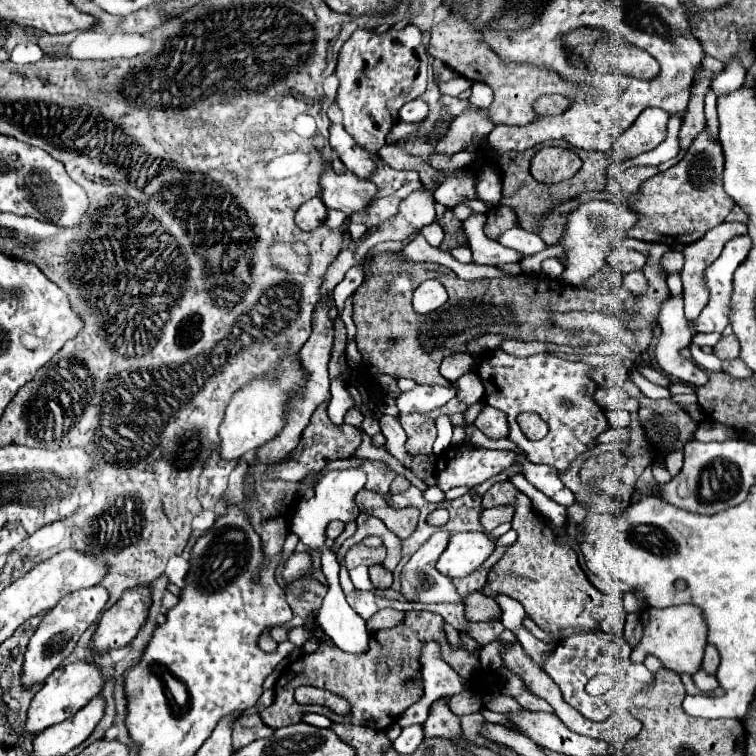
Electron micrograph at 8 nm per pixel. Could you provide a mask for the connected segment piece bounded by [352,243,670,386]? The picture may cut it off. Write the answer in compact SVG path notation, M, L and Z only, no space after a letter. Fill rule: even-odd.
M650 245L648 261L642 269L648 279L648 289L642 297L628 293L628 301L622 301L618 311L610 309L602 295L586 291L584 287L576 289L570 285L562 285L558 279L544 277L544 273L464 281L452 269L436 263L404 263L400 259L400 253L378 253L364 269L364 281L352 297L354 323L358 327L356 345L364 365L370 369L372 375L388 373L396 377L410 377L416 383L448 386L451 382L438 371L440 361L454 353L468 353L468 341L484 333L498 333L518 341L544 341L570 347L602 343L602 337L596 333L562 329L552 319L552 313L556 311L602 311L620 317L628 315L630 321L626 321L626 325L634 331L636 341L650 341L650 325L656 323L656 313L662 301L670 295L666 285L666 271L660 265L660 259L668 249L668 245ZM426 279L438 279L448 291L448 301L438 311L418 315L412 309L410 291L414 291Z

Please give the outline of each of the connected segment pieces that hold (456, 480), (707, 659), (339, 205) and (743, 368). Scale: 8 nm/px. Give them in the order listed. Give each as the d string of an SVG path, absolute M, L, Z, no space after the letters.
M462 443L462 445L452 445L448 449L444 449L436 461L436 479L438 479L438 487L428 487L424 491L424 497L428 502L439 503L445 500L444 492L452 487L476 487L480 483L484 483L486 479L506 471L508 467L512 467L516 463L516 453L512 451L490 451L472 443Z
M708 645L706 647L706 655L704 655L704 671L708 675L714 675L718 671L718 665L720 665L720 655L716 651L714 645Z
M330 165L320 179L322 201L328 209L344 211L346 215L362 213L368 209L370 201L378 195L378 187L372 181L358 181L352 173L336 175Z
M734 359L734 361L722 361L722 371L726 371L728 375L734 375L738 379L750 377L752 369L742 361L742 359Z

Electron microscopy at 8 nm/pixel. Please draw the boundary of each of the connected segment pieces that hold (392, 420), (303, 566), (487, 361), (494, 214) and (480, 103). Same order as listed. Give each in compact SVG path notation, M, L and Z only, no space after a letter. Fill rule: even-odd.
M383 415L379 420L381 432L386 438L386 450L393 455L405 468L411 469L412 458L405 450L406 433L398 418Z
M292 553L286 561L286 567L284 567L284 579L288 583L292 583L294 579L298 579L304 571L308 571L312 565L310 565L310 555L308 553Z
M494 351L492 355L482 359L482 363L478 365L478 375L484 385L484 401L508 415L508 439L526 451L530 463L544 463L556 467L558 471L564 471L580 453L596 445L596 435L610 427L602 409L592 401L596 383L588 377L590 369L590 365L584 365L580 361L572 363L556 359L548 353L520 359L502 351ZM562 399L568 399L572 407L564 407ZM522 411L538 413L548 423L550 431L544 439L530 441L524 437L516 423L516 413Z
M500 205L500 207L494 207L494 209L488 211L488 219L486 219L486 225L484 225L484 233L486 233L488 239L498 241L498 237L504 231L508 231L508 229L512 229L516 225L518 225L516 213L510 207Z
M474 83L472 85L472 97L470 97L470 107L486 111L492 103L492 89L486 83Z

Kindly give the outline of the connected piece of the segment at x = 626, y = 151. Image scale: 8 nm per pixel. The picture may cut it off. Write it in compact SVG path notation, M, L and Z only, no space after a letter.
M656 107L644 109L644 113L640 113L632 127L626 133L622 133L616 145L608 151L608 159L612 163L620 163L640 153L652 151L666 139L666 125L668 125L666 111Z

